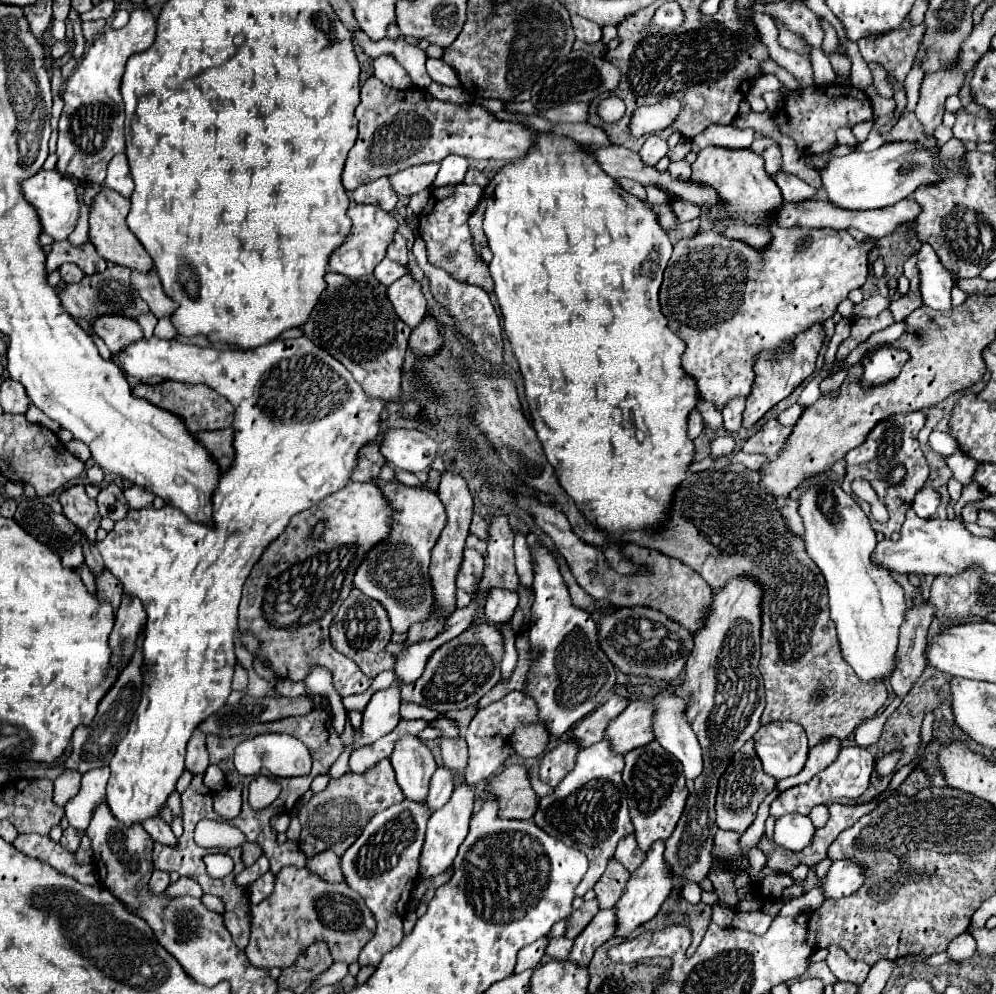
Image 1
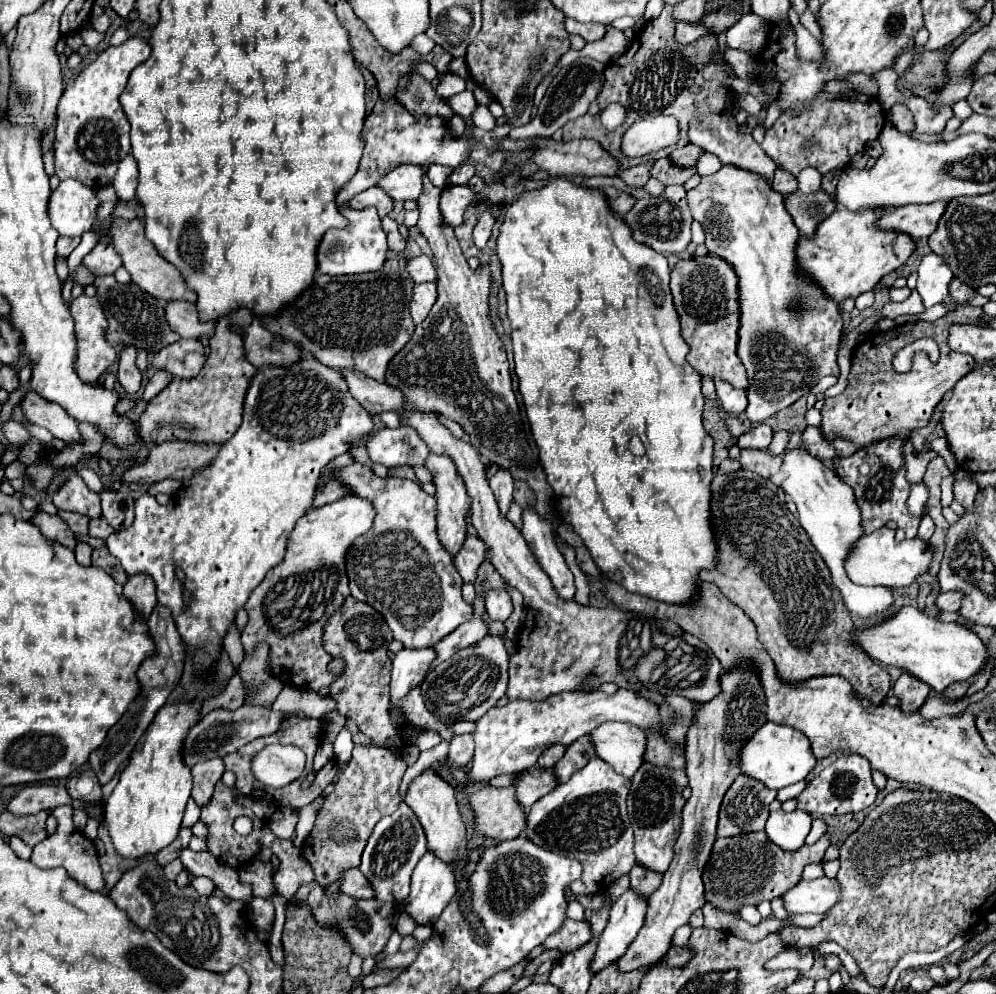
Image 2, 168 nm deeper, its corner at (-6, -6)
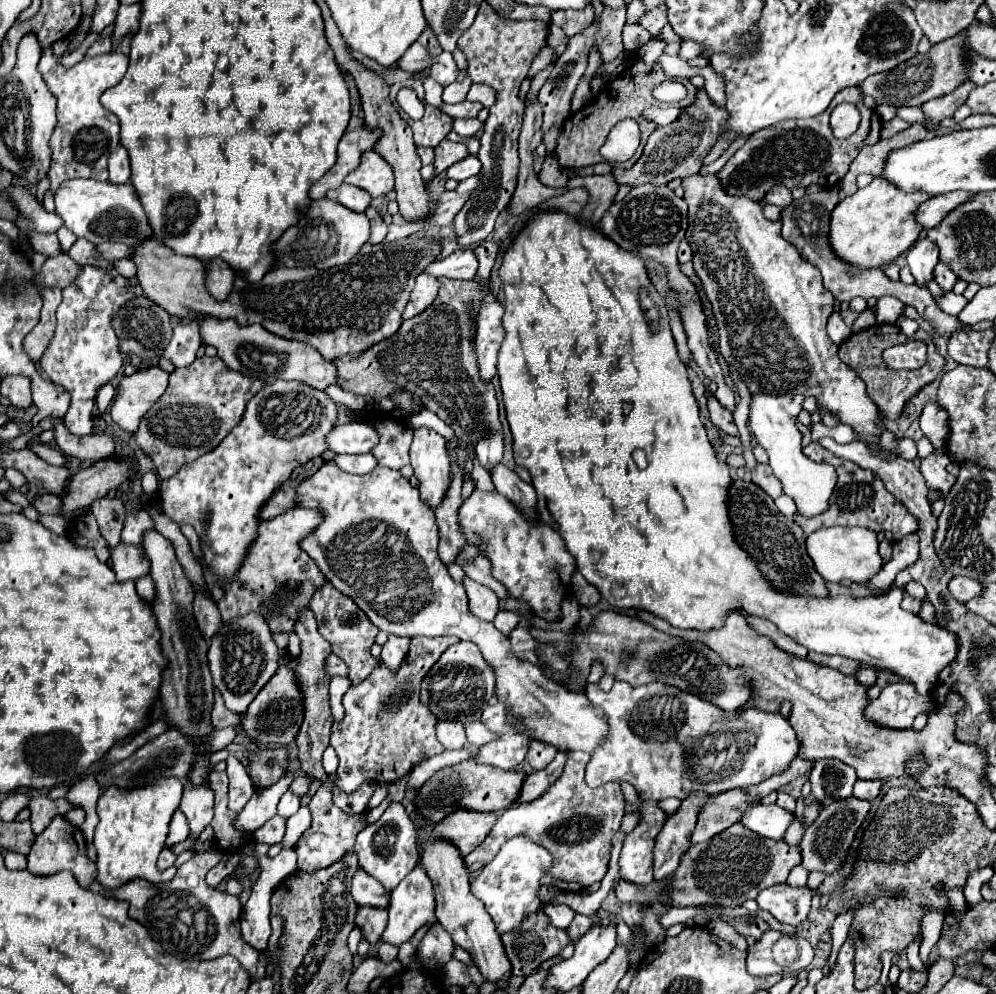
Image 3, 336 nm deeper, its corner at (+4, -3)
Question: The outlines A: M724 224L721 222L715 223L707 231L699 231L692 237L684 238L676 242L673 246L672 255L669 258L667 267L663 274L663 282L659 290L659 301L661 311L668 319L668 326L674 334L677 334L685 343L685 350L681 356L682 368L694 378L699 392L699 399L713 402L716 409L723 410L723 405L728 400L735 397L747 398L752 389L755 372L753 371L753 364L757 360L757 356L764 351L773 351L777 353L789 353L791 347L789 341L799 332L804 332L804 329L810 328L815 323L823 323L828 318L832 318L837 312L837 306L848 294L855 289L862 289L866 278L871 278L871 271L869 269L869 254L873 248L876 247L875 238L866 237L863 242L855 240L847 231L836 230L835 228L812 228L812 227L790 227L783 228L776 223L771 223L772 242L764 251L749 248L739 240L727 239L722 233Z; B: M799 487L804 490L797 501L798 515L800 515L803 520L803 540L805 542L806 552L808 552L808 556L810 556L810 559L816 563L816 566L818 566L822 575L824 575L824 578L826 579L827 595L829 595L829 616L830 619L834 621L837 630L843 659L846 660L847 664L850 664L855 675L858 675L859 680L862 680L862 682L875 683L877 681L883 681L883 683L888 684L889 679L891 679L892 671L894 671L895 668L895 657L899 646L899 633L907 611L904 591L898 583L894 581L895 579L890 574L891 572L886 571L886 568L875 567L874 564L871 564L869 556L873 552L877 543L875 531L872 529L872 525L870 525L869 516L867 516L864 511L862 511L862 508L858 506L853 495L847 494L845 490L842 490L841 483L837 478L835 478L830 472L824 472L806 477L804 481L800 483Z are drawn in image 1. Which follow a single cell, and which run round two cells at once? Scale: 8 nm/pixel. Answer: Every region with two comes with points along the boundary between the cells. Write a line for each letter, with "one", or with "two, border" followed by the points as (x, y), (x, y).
A: one
B: one

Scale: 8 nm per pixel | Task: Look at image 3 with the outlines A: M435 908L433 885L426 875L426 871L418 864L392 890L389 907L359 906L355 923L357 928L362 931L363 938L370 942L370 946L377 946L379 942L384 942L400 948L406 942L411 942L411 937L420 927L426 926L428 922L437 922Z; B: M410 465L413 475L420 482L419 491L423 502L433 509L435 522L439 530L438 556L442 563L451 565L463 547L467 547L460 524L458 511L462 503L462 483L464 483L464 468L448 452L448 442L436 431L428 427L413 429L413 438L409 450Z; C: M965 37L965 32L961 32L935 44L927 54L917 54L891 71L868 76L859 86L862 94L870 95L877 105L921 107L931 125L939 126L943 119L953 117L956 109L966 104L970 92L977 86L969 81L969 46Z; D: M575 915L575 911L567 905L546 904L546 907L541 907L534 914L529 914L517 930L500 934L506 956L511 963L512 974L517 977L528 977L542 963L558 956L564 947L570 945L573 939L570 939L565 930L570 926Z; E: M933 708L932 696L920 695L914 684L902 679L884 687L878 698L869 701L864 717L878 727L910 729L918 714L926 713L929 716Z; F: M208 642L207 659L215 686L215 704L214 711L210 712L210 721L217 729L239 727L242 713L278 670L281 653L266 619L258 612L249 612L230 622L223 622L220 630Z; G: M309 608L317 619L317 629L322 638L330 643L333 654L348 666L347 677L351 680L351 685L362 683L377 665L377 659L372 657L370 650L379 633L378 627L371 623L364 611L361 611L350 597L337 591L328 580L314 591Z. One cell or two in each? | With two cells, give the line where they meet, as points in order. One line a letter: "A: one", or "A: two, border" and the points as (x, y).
A: two, border (387, 908), (388, 917), (380, 936), (381, 941)
B: two, border (450, 455), (449, 484), (443, 497), (434, 509)
C: two, border (968, 80), (960, 82), (952, 90), (941, 96), (931, 98), (921, 106)
D: two, border (543, 908), (543, 912), (555, 926), (565, 929)
E: one
F: two, border (215, 686), (225, 705), (230, 710), (241, 713)
G: one

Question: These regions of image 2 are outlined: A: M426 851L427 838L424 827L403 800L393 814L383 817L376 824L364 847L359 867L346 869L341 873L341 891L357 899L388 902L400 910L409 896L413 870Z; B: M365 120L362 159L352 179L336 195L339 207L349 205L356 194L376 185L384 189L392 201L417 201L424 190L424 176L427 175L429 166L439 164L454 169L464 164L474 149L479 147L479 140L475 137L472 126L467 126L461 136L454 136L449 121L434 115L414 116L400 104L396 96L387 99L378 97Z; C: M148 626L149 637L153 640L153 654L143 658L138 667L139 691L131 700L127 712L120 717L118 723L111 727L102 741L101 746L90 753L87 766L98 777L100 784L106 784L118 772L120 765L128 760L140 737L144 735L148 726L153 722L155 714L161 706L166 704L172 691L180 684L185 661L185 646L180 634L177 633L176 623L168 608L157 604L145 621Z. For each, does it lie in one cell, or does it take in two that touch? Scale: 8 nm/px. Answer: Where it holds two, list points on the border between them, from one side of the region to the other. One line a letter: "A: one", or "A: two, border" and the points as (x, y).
A: two, border (359, 867), (359, 871), (373, 890), (373, 898)
B: two, border (426, 169), (422, 165), (416, 164), (398, 165), (391, 169), (377, 184)
C: one

